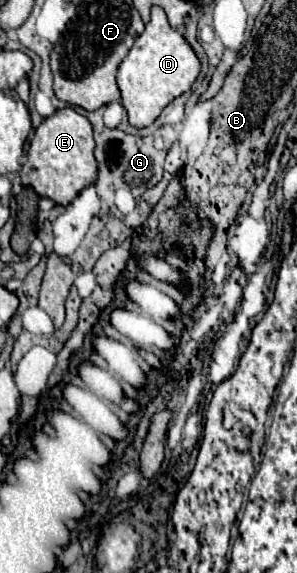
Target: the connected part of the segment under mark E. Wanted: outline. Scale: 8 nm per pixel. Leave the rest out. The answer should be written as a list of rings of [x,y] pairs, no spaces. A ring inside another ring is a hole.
[[[73,108],[57,110],[53,116],[45,118],[41,126],[35,130],[35,138],[31,140],[27,160],[21,166],[21,184],[35,186],[39,196],[51,198],[57,204],[71,204],[77,194],[91,186],[97,180],[97,160],[93,156],[93,128],[91,122],[77,114]]]

